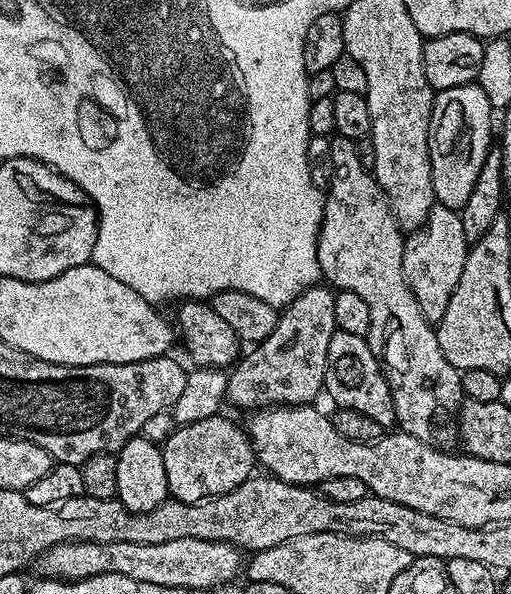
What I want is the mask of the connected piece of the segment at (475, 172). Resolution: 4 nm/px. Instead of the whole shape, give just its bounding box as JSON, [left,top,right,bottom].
[429,114,495,210]

